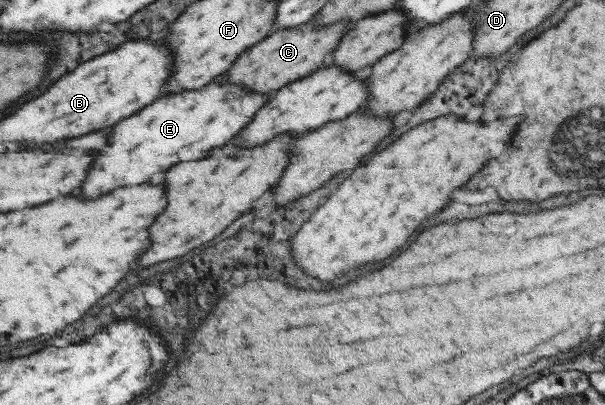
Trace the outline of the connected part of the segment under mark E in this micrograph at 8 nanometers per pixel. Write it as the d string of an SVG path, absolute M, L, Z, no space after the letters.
M218 79L212 80L212 83L196 89L196 91L184 91L184 93L172 93L168 97L160 97L154 103L150 103L148 107L140 109L136 115L130 115L126 119L122 119L120 123L116 123L110 131L110 139L108 145L100 149L100 155L94 159L84 185L80 185L80 197L86 199L94 199L96 195L102 195L104 191L110 191L114 187L126 187L126 185L140 185L144 181L148 181L154 173L160 171L168 171L168 167L172 167L174 163L180 161L196 161L196 159L204 159L208 149L214 149L216 145L222 145L226 141L230 141L250 119L260 107L266 104L272 93L251 92L236 85L222 85Z

